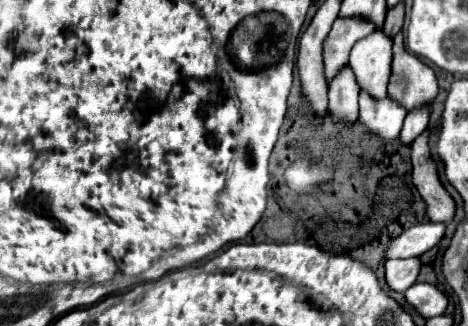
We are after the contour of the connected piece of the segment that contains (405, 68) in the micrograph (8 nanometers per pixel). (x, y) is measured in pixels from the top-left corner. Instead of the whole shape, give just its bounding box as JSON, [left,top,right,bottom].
[388,32,438,110]

